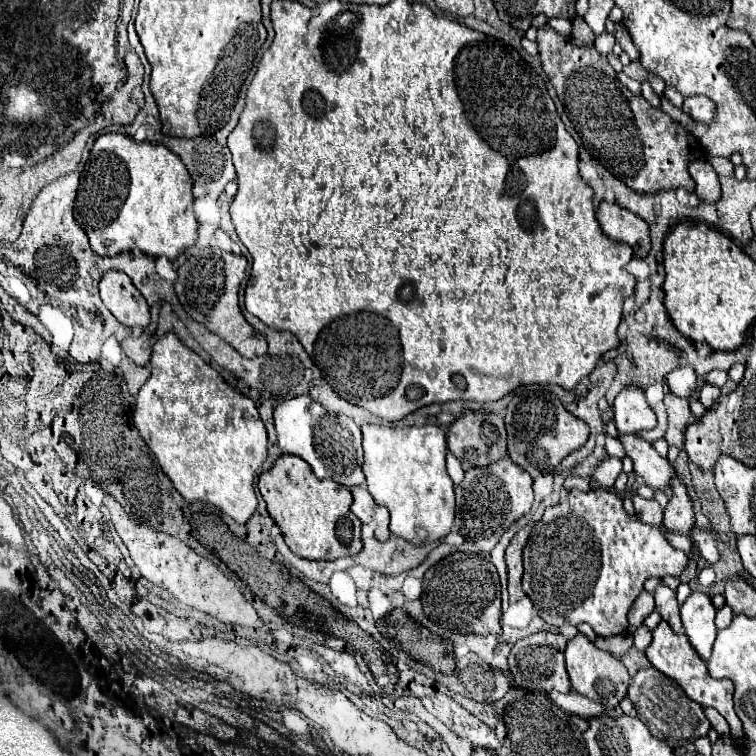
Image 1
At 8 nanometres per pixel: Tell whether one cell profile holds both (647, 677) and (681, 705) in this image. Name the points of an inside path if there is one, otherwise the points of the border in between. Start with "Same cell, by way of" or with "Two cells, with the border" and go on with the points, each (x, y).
Same cell, by way of (661, 695)

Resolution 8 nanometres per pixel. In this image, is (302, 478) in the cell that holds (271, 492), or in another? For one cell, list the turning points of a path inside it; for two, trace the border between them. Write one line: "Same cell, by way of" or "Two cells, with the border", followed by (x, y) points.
Same cell, by way of (276, 495), (291, 499)

